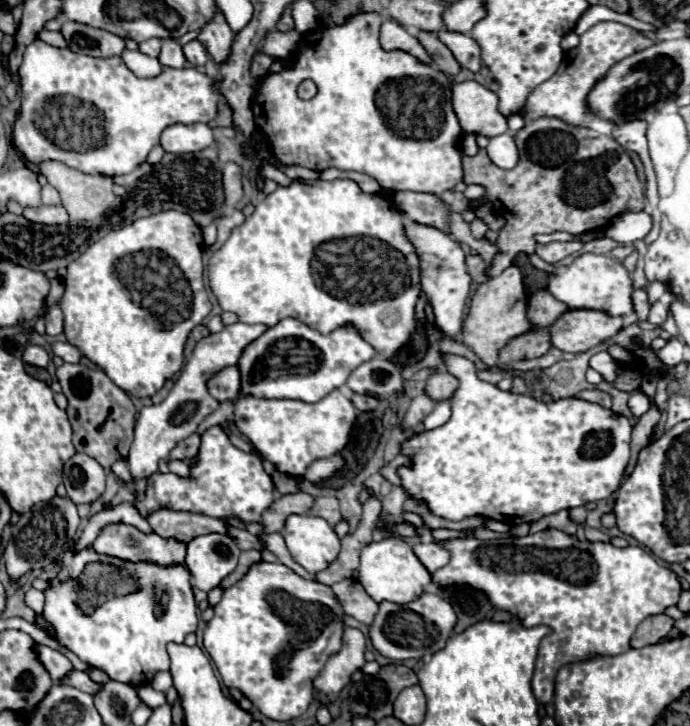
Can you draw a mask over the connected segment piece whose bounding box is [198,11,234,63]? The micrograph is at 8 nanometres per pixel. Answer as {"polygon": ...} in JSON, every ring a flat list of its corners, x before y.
{"polygon":[[216,11,216,15,198,31,198,41,202,41,214,59,214,63,222,63,230,51,232,43,232,29,228,27,222,11]]}

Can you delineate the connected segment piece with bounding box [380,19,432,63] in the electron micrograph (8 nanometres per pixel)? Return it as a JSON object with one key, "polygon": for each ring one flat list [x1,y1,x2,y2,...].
{"polygon":[[384,19,382,21,380,43,386,51,402,49,402,51,414,55,416,59,420,59,422,63,432,63,430,55,424,51,424,47,418,43,418,39,412,33,408,33,404,27,400,27,400,23,396,23,394,19]]}

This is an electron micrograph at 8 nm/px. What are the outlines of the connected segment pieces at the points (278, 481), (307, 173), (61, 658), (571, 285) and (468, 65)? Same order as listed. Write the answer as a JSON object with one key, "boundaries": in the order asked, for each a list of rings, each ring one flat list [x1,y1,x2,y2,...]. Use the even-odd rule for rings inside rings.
{"boundaries":[[[258,454,258,456,261,458,262,465,266,473,268,473,269,475,272,475,271,477,275,488,282,495,291,494,298,491,298,487,293,477,290,477,289,475,284,475,283,473,278,472,277,469,269,461,267,461,260,454]],[[276,165,280,171,284,171,290,179,314,180,319,178,319,172,305,167,290,167]],[[36,643,36,657,40,659,40,663,44,663,44,669,48,671,48,675,52,675,52,679,60,679,60,677,64,677,68,671,72,671,74,667,72,667,72,663,70,663,70,659,64,655,64,653,60,653,60,651,56,651,56,649,50,649,50,647,46,647,46,645,40,645,40,643]],[[584,253,574,259,570,267,558,267,556,275,550,277,548,291,570,309,598,309,608,315,632,313,632,279,626,267,612,255]],[[442,29,438,33,438,39,452,51,454,59,460,63,462,69,468,69,468,71,474,71,474,73,480,71,480,67,482,67,480,47,478,47,478,43,470,35,450,33,450,31]]]}

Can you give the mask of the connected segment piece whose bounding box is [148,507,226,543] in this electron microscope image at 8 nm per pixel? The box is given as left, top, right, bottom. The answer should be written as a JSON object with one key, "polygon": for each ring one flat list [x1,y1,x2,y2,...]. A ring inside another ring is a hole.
{"polygon":[[168,507,160,511,152,511,152,515,148,515,148,523,158,535,176,537,186,543,192,537,204,535,204,533,212,533,212,531,226,533,224,521,220,519,212,519,208,515,196,515,192,511,172,511]]}

